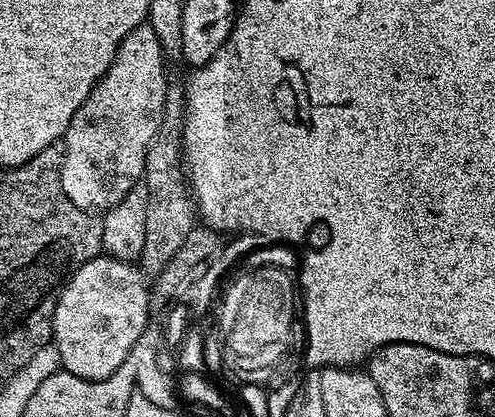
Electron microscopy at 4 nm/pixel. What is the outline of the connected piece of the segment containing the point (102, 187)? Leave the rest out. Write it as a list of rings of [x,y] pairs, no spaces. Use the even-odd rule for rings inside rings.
[[[148,25],[131,29],[131,33],[123,37],[107,73],[103,73],[103,77],[91,89],[87,101],[83,101],[75,117],[71,117],[71,125],[63,136],[65,160],[61,184],[63,193],[67,193],[75,205],[84,207],[86,211],[104,213],[121,201],[134,183],[144,176],[147,149],[161,127],[165,98],[169,92],[170,80],[165,79],[165,63],[167,56],[155,30]]]

